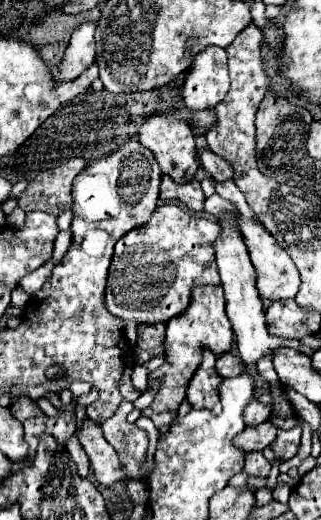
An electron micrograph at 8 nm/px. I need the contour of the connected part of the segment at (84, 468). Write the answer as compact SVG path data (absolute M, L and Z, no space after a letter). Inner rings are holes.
M75 436L69 438L67 452L71 454L73 462L77 464L77 472L79 472L79 476L81 476L81 478L87 478L87 474L89 474L89 458L87 458L87 454L85 454L81 442L79 442Z

